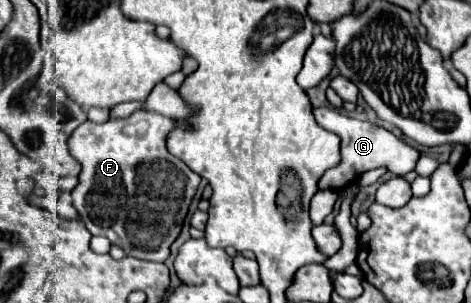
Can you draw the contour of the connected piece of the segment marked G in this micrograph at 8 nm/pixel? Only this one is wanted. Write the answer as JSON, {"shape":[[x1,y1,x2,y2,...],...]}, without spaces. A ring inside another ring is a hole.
{"shape":[[314,106,312,112,316,116,316,122,322,128,326,128,330,132,336,132,342,138,342,160,332,170,324,172,324,176,320,178,320,190,346,188,346,186,354,184,358,180,358,176,362,176,364,172,380,168,380,166,386,166,396,176,404,176,404,174,408,174,416,168,420,152,416,148,408,146,406,142,402,142,400,138,396,138,392,132,388,132,388,130,376,126,376,124,370,124,370,122,354,120,346,114,340,114,334,108,316,108]]}

